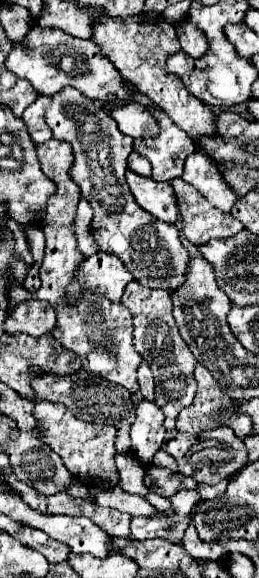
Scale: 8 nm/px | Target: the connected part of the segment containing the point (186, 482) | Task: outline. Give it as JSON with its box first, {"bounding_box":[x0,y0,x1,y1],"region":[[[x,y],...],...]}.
{"bounding_box":[144,468,198,496],"region":[[[158,468],[158,480],[152,480],[148,474],[148,478],[144,478],[144,482],[152,492],[156,492],[160,496],[174,496],[174,492],[180,492],[184,488],[188,488],[188,490],[198,488],[196,480],[190,480],[182,474],[170,476],[170,472],[166,472],[164,468]]]}

